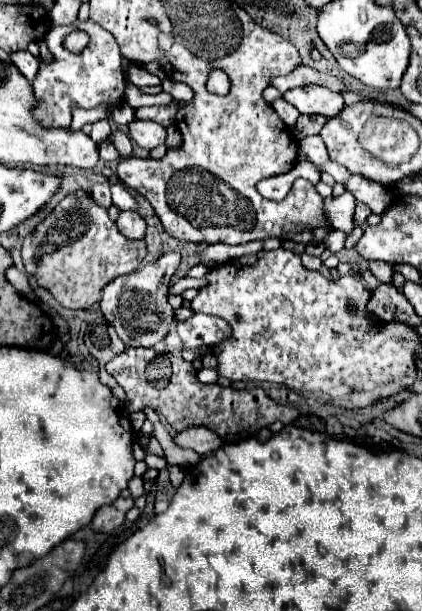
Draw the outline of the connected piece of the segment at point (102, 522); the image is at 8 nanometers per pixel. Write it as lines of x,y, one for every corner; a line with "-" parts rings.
119,497
115,503
101,507
101,509
95,513
95,517
93,517
93,529
95,529
95,531
105,531
105,533
115,531
115,529
123,523
125,513
127,513
131,507
133,507
133,499
131,499
131,497
129,497
129,499

